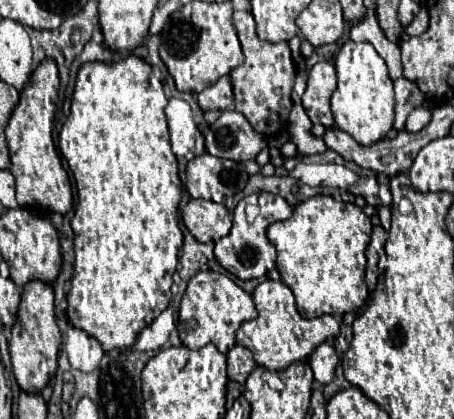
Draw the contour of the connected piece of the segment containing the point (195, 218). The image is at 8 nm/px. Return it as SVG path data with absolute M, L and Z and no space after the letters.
M190 199L182 209L182 221L188 231L202 243L222 239L232 227L228 209L206 199Z

